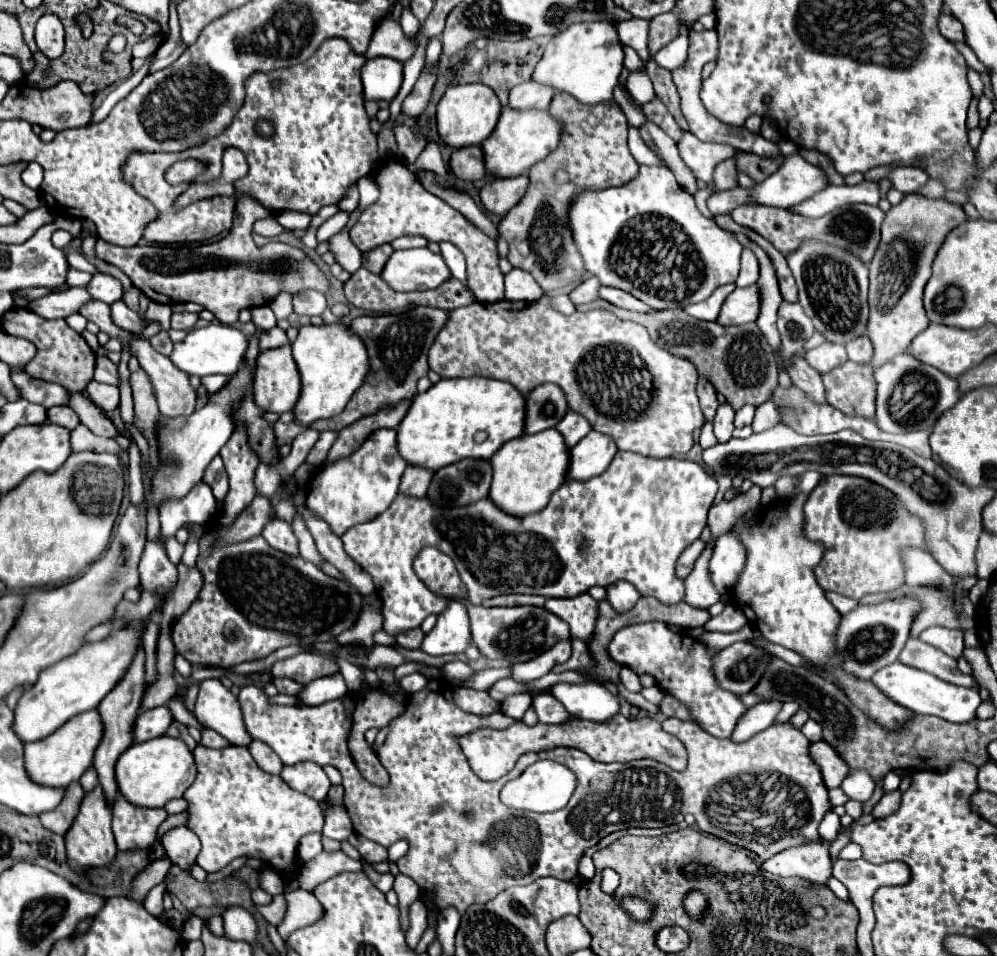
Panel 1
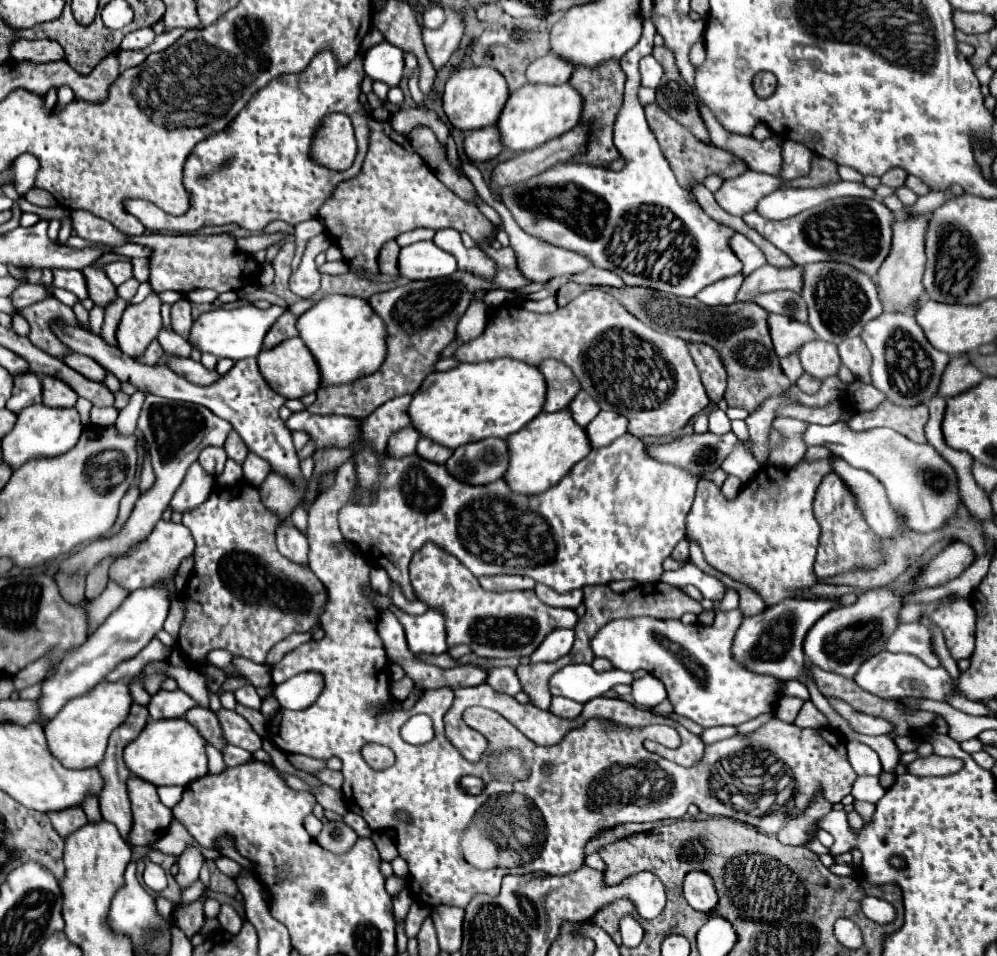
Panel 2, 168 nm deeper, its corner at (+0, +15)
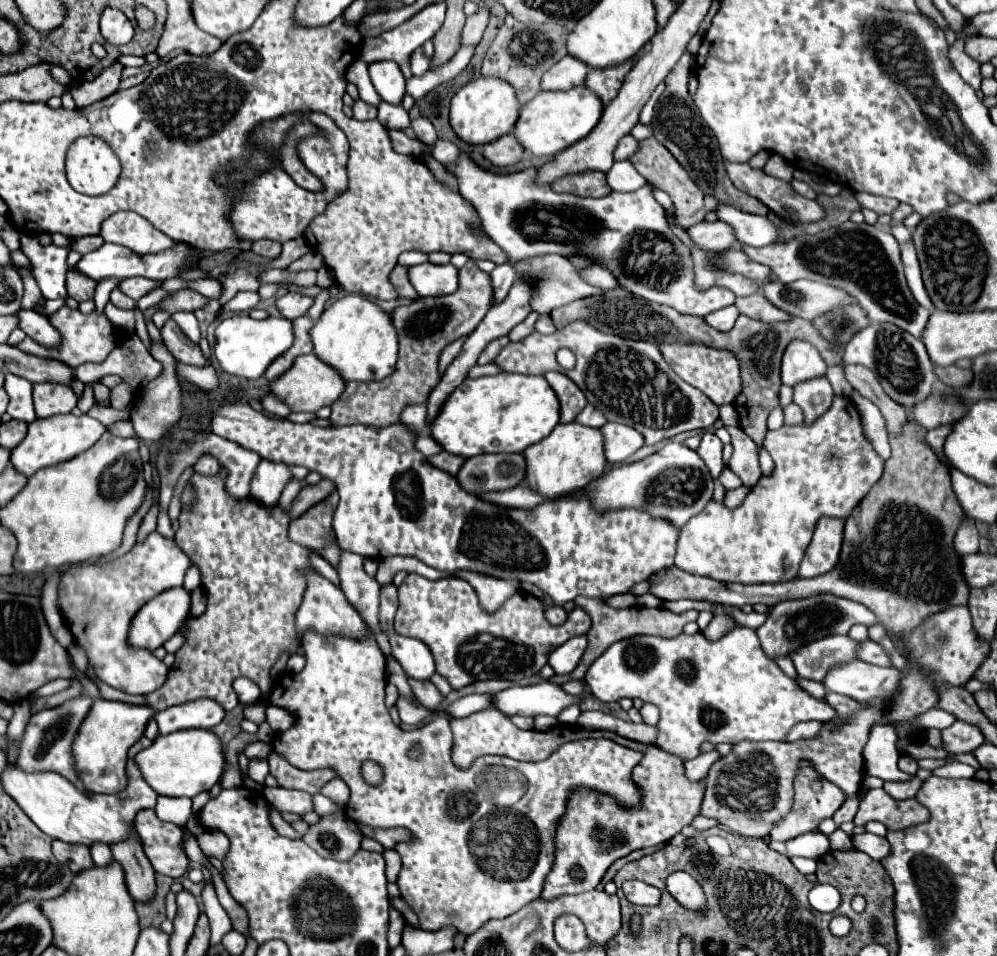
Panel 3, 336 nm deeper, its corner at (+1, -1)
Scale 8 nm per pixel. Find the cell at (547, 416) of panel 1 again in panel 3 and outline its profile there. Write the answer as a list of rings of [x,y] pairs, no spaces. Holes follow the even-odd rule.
[[[547,372],[545,380],[549,382],[549,386],[555,390],[557,398],[559,398],[559,404],[561,404],[561,422],[573,422],[575,416],[587,404],[585,394],[577,388],[577,384],[573,384],[573,380],[569,380],[561,372]]]

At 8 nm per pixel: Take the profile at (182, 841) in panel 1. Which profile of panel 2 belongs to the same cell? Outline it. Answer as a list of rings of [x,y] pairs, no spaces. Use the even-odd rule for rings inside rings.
[[[188,848],[188,850],[184,850],[184,854],[180,854],[180,860],[178,860],[180,870],[176,874],[176,882],[182,890],[186,890],[188,886],[192,886],[198,880],[202,862],[204,862],[204,858],[198,848]]]

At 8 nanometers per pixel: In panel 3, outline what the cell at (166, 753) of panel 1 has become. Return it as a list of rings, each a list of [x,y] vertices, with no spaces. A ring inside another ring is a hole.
[[[181,730],[167,736],[157,736],[153,744],[135,756],[145,782],[161,796],[193,798],[203,790],[211,790],[223,770],[223,746],[209,730]]]

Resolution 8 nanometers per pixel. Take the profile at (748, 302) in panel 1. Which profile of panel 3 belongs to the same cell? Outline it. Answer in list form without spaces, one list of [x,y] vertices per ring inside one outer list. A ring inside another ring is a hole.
[[[779,280],[767,282],[763,286],[763,296],[773,306],[805,320],[813,320],[835,306],[845,306],[851,302],[847,292],[813,280],[795,280],[793,284],[781,284]]]

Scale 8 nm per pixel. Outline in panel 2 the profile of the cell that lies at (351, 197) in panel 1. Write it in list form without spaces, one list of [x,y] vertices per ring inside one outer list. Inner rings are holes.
[[[277,232],[274,234],[258,234],[247,238],[237,239],[237,247],[240,251],[253,254],[260,250],[267,249],[271,244],[285,239],[286,235]]]

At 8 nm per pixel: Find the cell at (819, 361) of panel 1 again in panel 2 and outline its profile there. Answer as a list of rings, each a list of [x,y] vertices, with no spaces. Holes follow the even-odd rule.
[[[814,340],[814,344],[806,344],[806,348],[802,348],[800,364],[806,374],[822,382],[828,376],[836,376],[842,362],[840,362],[836,344]]]

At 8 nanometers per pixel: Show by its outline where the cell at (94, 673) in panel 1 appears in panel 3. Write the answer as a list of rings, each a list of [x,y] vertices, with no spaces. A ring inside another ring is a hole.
[[[171,588],[149,600],[131,620],[129,648],[155,650],[163,646],[183,624],[191,610],[191,596],[185,588]]]

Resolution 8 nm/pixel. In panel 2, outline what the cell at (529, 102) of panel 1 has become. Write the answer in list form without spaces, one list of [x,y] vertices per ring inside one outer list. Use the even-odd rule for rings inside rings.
[[[548,52],[542,58],[536,58],[528,70],[526,78],[528,82],[538,82],[538,84],[564,84],[570,80],[574,72],[574,64],[556,52]]]

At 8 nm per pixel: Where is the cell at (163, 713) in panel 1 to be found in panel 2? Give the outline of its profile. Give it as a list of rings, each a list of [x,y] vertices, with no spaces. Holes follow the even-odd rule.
[[[160,690],[158,694],[152,696],[152,700],[148,704],[148,712],[150,712],[152,720],[184,718],[186,712],[196,708],[196,706],[198,706],[198,702],[182,690],[172,690],[172,692]]]

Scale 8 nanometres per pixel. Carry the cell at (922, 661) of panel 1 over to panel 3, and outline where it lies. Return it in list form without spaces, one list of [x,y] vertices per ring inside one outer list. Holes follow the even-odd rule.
[[[873,640],[863,642],[861,650],[857,652],[857,658],[863,662],[869,662],[869,664],[875,664],[875,666],[891,666],[891,658],[889,658],[887,650]]]

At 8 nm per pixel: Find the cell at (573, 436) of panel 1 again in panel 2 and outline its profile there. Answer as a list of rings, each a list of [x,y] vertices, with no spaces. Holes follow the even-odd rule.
[[[580,390],[576,394],[576,398],[570,402],[572,408],[572,416],[580,426],[588,426],[590,420],[600,412],[600,406],[592,400],[590,394],[586,394],[584,390]]]

